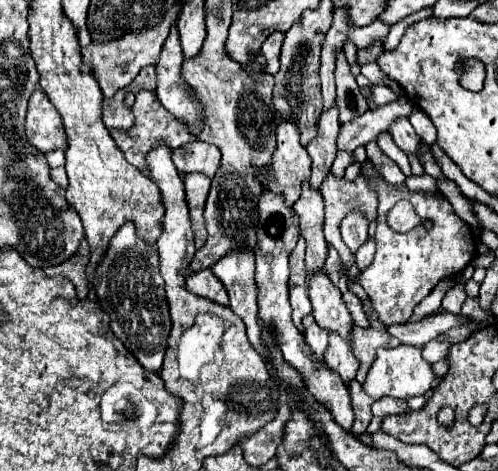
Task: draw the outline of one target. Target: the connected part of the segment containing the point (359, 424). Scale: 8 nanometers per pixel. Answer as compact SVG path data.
M356 380L348 382L348 392L350 392L351 405L354 413L354 424L352 424L352 434L364 434L368 422L372 420L372 402L370 396L362 392L362 386Z

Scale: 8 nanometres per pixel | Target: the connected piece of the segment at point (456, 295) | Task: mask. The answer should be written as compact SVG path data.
M458 282L456 286L452 286L452 288L446 292L446 296L444 296L444 300L442 300L442 308L444 308L446 312L458 314L460 308L462 308L462 304L464 304L464 300L466 300L464 282Z

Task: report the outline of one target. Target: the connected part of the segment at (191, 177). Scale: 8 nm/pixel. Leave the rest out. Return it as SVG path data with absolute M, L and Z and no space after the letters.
M194 172L194 174L186 174L184 178L184 188L186 188L186 200L190 206L190 216L192 216L192 224L196 228L204 228L204 202L210 190L210 178L206 174Z

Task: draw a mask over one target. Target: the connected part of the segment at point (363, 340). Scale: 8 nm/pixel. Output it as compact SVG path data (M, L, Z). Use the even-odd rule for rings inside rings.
M352 326L352 340L350 340L350 346L352 346L352 352L354 356L358 358L360 366L358 366L358 372L356 372L356 380L362 382L366 378L366 372L370 368L370 360L376 352L376 348L392 348L392 346L400 346L402 342L394 336L390 336L386 330L376 330L376 328L360 328L360 326Z

